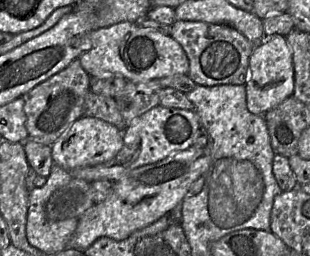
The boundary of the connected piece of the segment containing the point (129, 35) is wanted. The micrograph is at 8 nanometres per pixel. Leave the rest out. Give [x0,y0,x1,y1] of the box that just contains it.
[79,21,189,82]

